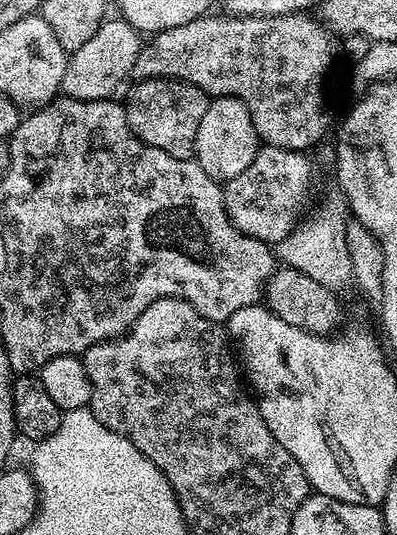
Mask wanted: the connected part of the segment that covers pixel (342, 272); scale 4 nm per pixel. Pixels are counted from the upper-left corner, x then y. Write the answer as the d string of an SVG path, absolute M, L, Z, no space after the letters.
M333 193L315 212L308 214L282 241L276 243L276 259L284 266L301 270L326 289L339 294L352 285L352 262L345 230L349 219L347 202L340 193Z

